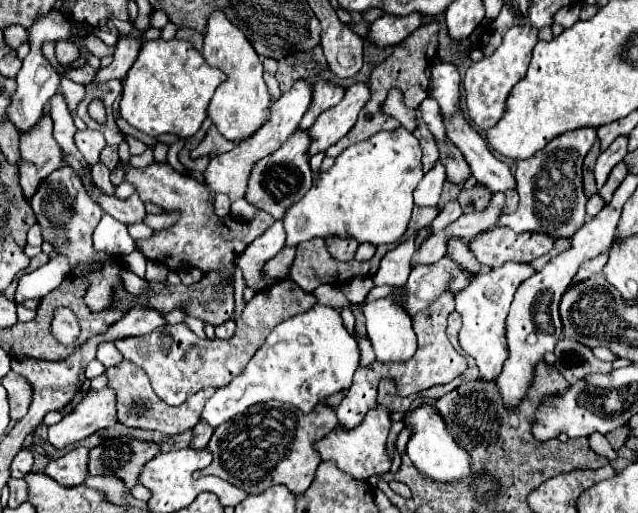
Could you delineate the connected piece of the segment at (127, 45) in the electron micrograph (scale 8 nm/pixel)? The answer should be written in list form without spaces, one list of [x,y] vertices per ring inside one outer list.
[[[120,36],[118,48],[114,50],[114,62],[112,62],[108,68],[102,68],[102,70],[96,74],[94,80],[96,80],[96,82],[100,82],[100,80],[112,80],[112,78],[122,80],[122,78],[126,76],[126,72],[132,68],[134,60],[138,58],[140,46],[142,46],[142,40],[140,40],[140,38]]]

